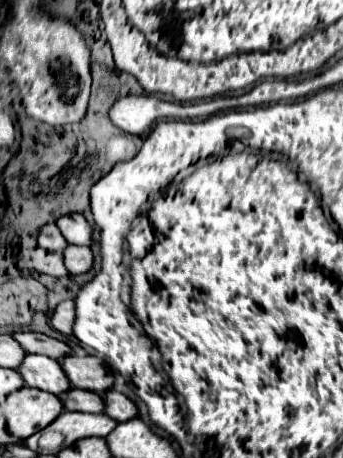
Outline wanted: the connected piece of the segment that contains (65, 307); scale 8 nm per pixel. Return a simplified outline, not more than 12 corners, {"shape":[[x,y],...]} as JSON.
{"shape":[[73,299],[63,301],[51,315],[51,325],[71,335],[75,321]]}

